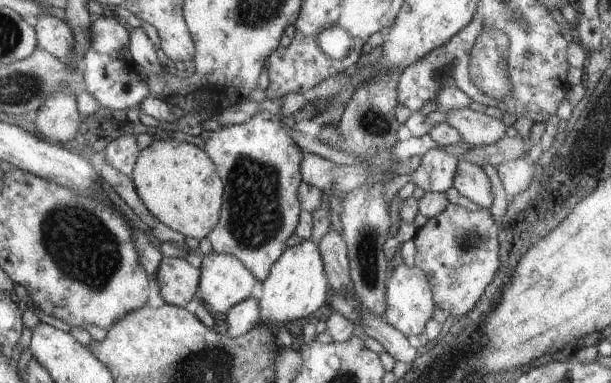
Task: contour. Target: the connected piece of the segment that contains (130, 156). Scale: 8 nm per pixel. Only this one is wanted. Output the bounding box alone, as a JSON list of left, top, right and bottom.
[103,135,140,177]

